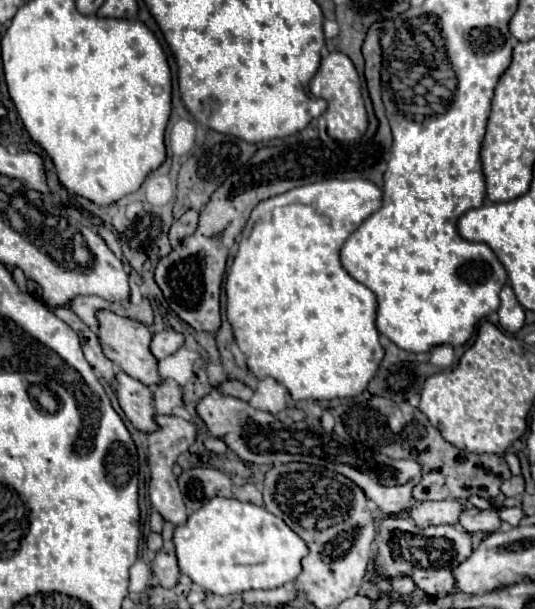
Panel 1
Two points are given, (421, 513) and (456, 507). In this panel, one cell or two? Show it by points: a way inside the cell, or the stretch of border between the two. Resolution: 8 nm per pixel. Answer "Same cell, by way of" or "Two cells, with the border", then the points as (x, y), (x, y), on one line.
Same cell, by way of (438, 514)

